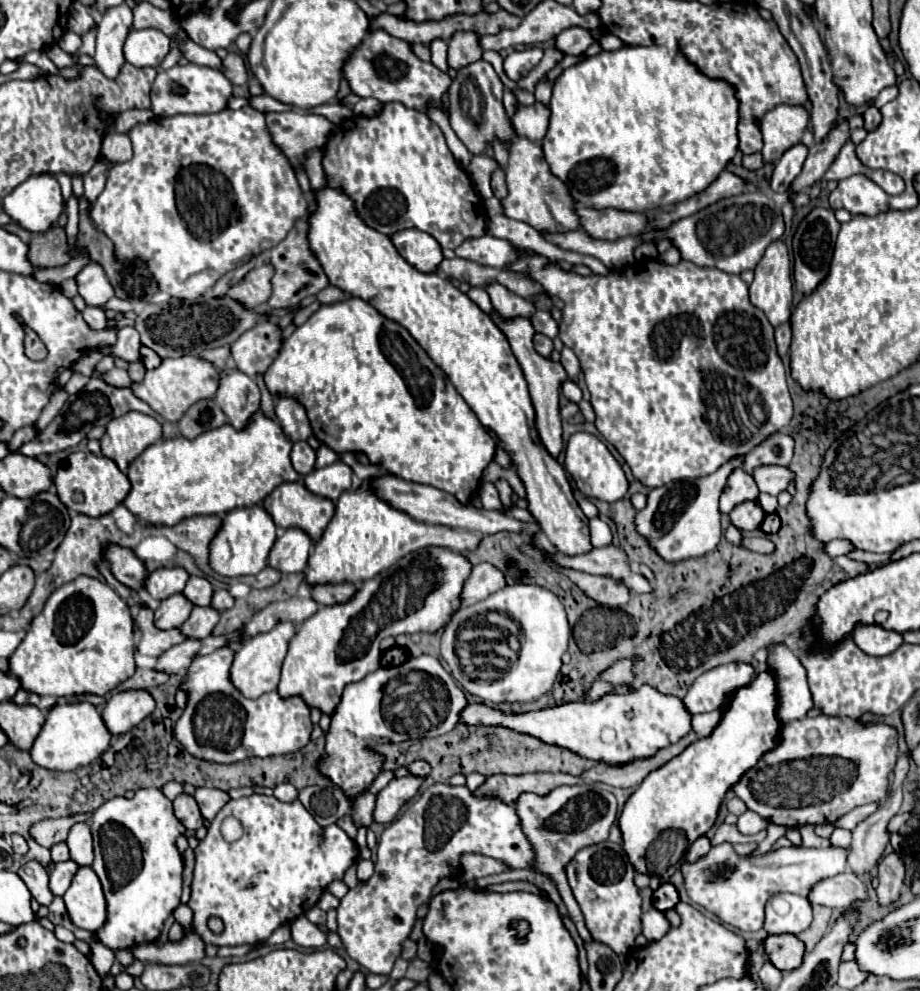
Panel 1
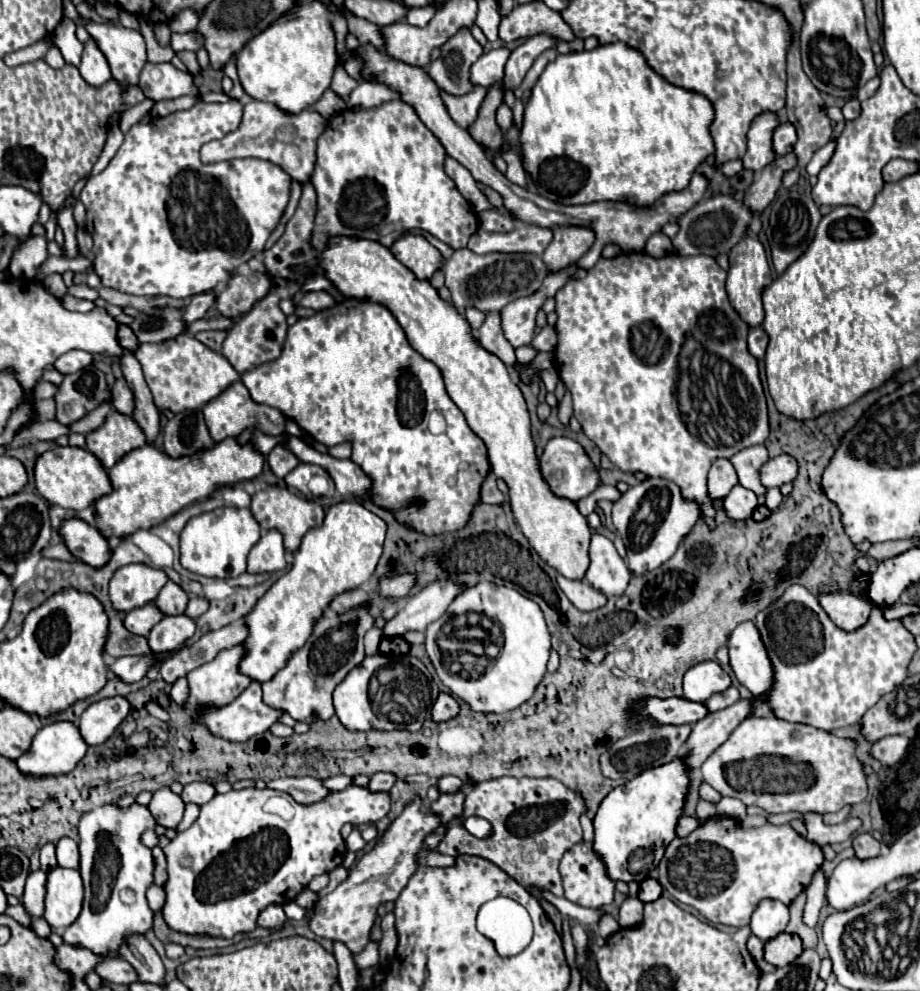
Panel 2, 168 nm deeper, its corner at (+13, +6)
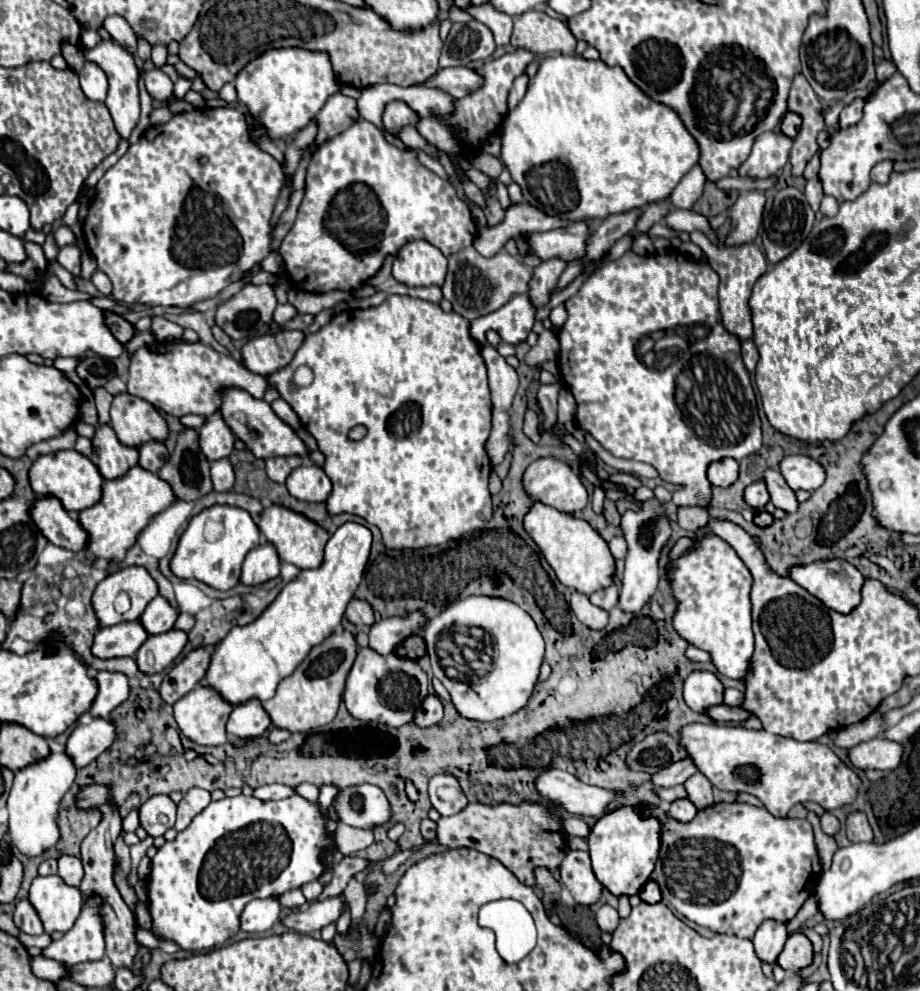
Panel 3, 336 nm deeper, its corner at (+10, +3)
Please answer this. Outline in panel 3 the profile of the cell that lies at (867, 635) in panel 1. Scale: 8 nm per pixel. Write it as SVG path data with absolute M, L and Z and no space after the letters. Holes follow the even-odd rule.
M817 560L811 564L797 564L795 568L791 568L789 578L807 592L811 592L815 598L819 598L827 608L833 608L841 614L851 612L861 602L863 574L847 560Z

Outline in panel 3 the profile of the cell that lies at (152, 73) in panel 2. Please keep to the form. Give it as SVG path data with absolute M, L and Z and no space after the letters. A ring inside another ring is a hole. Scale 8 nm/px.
M147 70L145 72L145 88L151 98L155 100L169 100L173 94L173 82L163 70Z

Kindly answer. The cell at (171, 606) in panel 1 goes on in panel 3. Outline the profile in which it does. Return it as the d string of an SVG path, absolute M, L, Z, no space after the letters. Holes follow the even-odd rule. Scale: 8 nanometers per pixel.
M135 620L135 624L115 624L111 628L99 628L91 652L97 658L121 658L121 656L135 656L141 644L147 640L147 632Z

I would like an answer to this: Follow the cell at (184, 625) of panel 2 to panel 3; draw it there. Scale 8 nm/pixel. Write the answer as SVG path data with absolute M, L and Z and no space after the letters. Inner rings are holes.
M169 630L159 636L151 636L143 642L143 648L135 654L135 662L143 674L163 672L187 644L187 634L181 630Z

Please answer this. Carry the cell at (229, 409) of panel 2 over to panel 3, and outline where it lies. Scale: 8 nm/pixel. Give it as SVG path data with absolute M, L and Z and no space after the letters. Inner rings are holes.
M221 412L209 416L205 426L199 430L199 448L203 448L209 462L227 458L233 452L233 442L235 436L221 418Z

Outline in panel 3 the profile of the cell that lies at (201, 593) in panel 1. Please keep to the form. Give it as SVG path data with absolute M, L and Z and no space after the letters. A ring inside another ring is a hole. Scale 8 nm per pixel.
M163 596L153 598L147 604L143 616L139 618L143 628L147 628L149 636L157 636L157 634L163 634L163 632L171 630L175 620L177 620L177 610Z

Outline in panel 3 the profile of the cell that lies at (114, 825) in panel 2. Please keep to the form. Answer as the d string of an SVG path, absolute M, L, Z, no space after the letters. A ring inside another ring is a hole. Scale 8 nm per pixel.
M89 898L83 904L81 916L75 926L63 934L63 938L53 940L47 948L41 950L43 956L57 960L65 966L101 960L105 956L105 938L103 938L103 922L99 918L101 898Z

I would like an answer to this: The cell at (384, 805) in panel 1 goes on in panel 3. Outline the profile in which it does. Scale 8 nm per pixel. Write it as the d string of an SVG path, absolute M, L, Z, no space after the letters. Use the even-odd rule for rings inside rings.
M239 794L235 798L211 802L175 836L175 840L165 842L151 860L151 872L147 876L147 898L151 900L149 914L153 920L151 932L157 940L171 940L181 950L191 952L223 944L239 932L239 914L249 900L275 898L317 880L325 870L321 854L331 846L333 836L325 830L325 818L321 816L317 802L307 802L301 796L263 802Z

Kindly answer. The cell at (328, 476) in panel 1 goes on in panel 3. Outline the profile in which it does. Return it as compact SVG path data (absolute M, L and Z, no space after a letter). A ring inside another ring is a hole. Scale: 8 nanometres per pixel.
M303 464L295 468L287 476L285 486L293 498L305 502L325 502L331 492L331 480L323 472L323 468L315 464Z

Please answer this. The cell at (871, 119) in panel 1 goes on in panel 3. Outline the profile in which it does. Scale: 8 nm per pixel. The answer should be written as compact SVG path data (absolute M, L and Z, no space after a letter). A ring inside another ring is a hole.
M855 98L851 104L847 104L839 114L839 126L847 128L847 126L857 124L863 116L863 104L865 104L863 98Z

